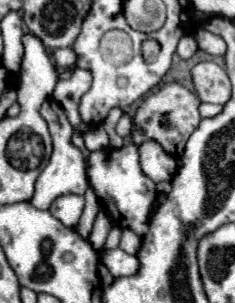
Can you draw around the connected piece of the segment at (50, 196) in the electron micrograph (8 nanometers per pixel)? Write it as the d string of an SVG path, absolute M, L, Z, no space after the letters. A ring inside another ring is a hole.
M48 98L42 108L40 108L42 118L48 122L48 130L50 136L54 140L54 152L50 156L50 162L46 164L46 168L40 172L38 180L36 180L36 192L32 196L32 206L40 208L40 210L48 210L50 204L62 196L62 194L84 194L88 188L88 176L86 176L86 166L84 166L84 158L82 152L72 144L72 124L68 122L68 118L64 116L64 110L60 108L60 104L56 104L56 100Z

